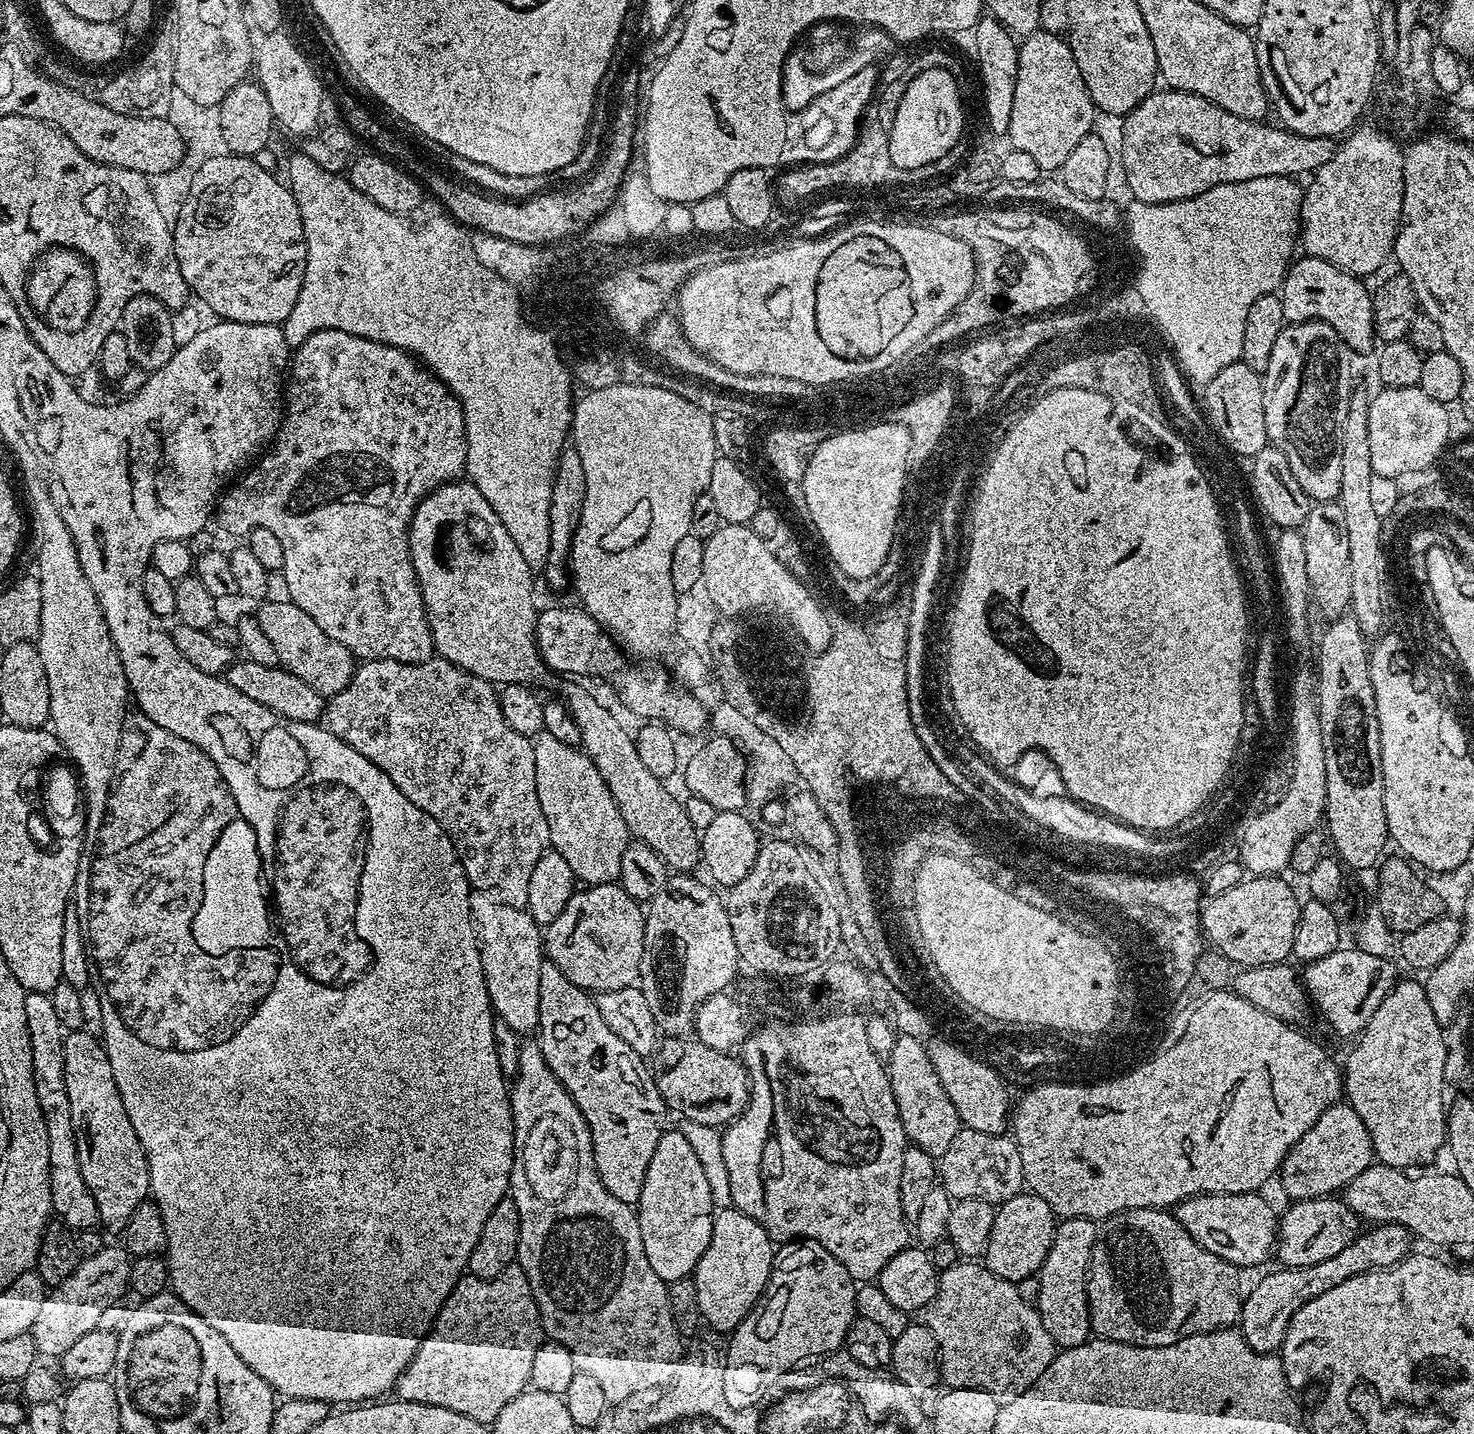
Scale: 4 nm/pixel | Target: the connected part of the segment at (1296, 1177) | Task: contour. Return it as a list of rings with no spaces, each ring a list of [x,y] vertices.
[[[1336,1102],[1325,1108],[1284,1153],[1278,1168],[1280,1188],[1292,1202],[1324,1198],[1331,1193],[1328,1192],[1331,1188],[1347,1185],[1373,1160],[1372,1149],[1359,1120],[1347,1103]]]

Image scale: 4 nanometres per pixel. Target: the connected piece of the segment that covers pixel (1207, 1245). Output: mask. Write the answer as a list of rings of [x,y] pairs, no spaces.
[[[1248,1192],[1189,1196],[1175,1205],[1174,1219],[1202,1250],[1210,1250],[1229,1266],[1248,1268],[1263,1256],[1268,1234],[1268,1224],[1250,1197]]]

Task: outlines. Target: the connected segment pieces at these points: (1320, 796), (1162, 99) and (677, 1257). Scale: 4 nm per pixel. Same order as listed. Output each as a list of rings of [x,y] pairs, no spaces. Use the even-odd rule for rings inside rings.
[[[1315,712],[1313,716],[1286,718],[1292,729],[1292,770],[1287,773],[1289,784],[1286,792],[1278,798],[1275,806],[1265,816],[1249,819],[1240,832],[1241,851],[1244,855],[1245,871],[1254,876],[1271,876],[1280,874],[1292,847],[1311,830],[1321,823],[1324,815],[1324,759],[1320,742],[1320,719]]]
[[[1153,90],[1141,104],[1134,106],[1134,110],[1123,117],[1122,120],[1124,129],[1120,132],[1120,156],[1118,152],[1118,164],[1119,167],[1120,164],[1124,167],[1124,180],[1128,183],[1129,190],[1132,191],[1131,199],[1141,204],[1165,204],[1166,202],[1174,202],[1175,200],[1189,200],[1219,184],[1246,182],[1250,178],[1266,178],[1267,176],[1291,176],[1293,178],[1300,178],[1303,172],[1314,174],[1322,166],[1326,166],[1326,162],[1330,162],[1330,158],[1336,153],[1338,144],[1331,136],[1303,136],[1297,132],[1289,132],[1287,128],[1277,126],[1275,123],[1272,123],[1272,125],[1268,124],[1269,122],[1257,122],[1255,120],[1247,120],[1246,118],[1238,118],[1238,114],[1230,114],[1230,110],[1226,110],[1222,106],[1218,106],[1214,102],[1202,98],[1198,94],[1177,92],[1175,90],[1160,91]]]
[[[676,1131],[668,1132],[657,1139],[656,1144],[644,1165],[644,1174],[640,1177],[638,1195],[635,1197],[636,1204],[636,1232],[640,1235],[640,1252],[648,1263],[648,1268],[657,1276],[660,1282],[680,1282],[691,1273],[696,1257],[700,1255],[706,1236],[700,1232],[700,1224],[696,1219],[700,1216],[701,1201],[697,1199],[694,1173],[692,1164],[688,1161],[690,1151],[683,1137]]]

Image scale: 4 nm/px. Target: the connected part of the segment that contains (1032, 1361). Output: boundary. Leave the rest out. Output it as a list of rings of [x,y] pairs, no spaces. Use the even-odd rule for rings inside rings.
[[[960,1262],[964,1264],[956,1264],[953,1268],[948,1268],[945,1272],[939,1273],[937,1282],[935,1284],[935,1292],[930,1300],[926,1304],[926,1311],[922,1317],[923,1323],[926,1325],[929,1332],[936,1339],[936,1351],[938,1353],[938,1376],[941,1381],[945,1380],[945,1385],[948,1388],[973,1388],[974,1390],[982,1390],[983,1392],[990,1392],[993,1394],[1001,1394],[1008,1387],[1012,1387],[1012,1390],[1020,1390],[1025,1386],[1032,1383],[1044,1368],[1047,1366],[1052,1357],[1056,1355],[1058,1349],[1055,1344],[1052,1343],[1052,1339],[1049,1335],[1042,1330],[1042,1324],[1036,1314],[1035,1307],[1031,1303],[1028,1304],[1020,1297],[1016,1296],[1017,1285],[1011,1280],[1003,1280],[998,1278],[988,1268],[985,1268],[983,1263],[980,1262]]]

